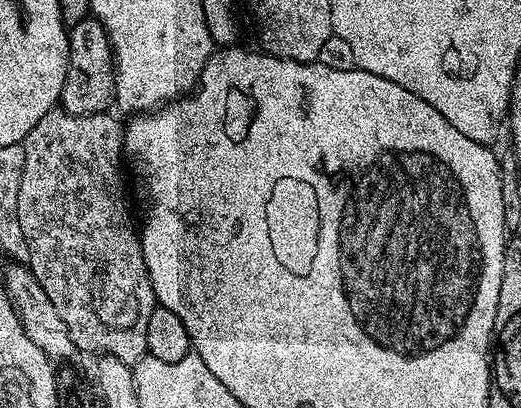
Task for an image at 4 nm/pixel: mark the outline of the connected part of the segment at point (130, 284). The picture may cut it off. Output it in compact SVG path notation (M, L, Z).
M53 110L46 114L46 118L42 118L42 122L38 122L38 126L34 126L34 130L30 130L30 134L24 139L23 146L22 182L18 186L18 226L22 226L22 238L26 238L27 267L32 269L34 278L38 278L38 286L46 290L54 310L58 310L62 322L66 322L66 330L70 330L70 338L76 343L81 353L103 354L118 358L127 364L137 364L147 353L146 325L150 322L150 314L158 305L142 258L140 233L134 220L132 224L132 216L128 213L128 200L124 197L124 176L120 173L124 151L124 129L121 121L116 121L108 112L79 116L63 110Z

